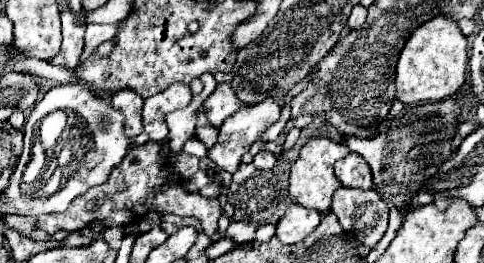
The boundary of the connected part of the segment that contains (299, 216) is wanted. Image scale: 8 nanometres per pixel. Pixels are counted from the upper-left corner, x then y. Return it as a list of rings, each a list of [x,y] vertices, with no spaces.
[[[291,204],[285,216],[277,224],[277,238],[283,244],[297,244],[305,236],[309,236],[321,222],[323,214],[299,204]]]

